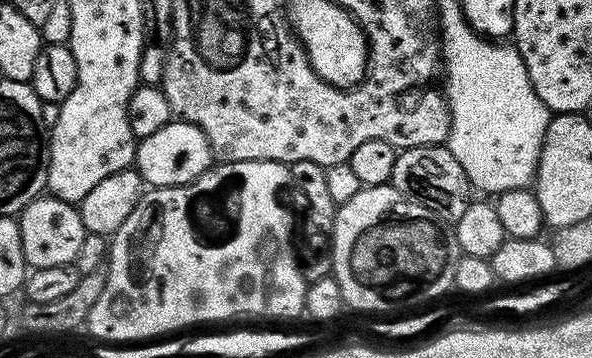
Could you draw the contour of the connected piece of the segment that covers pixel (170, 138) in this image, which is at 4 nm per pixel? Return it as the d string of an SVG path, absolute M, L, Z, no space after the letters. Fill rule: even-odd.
M179 118L171 124L162 126L162 130L143 137L136 146L135 171L144 179L145 185L154 188L177 188L198 179L208 168L212 167L214 157L206 134L198 126L188 124Z

